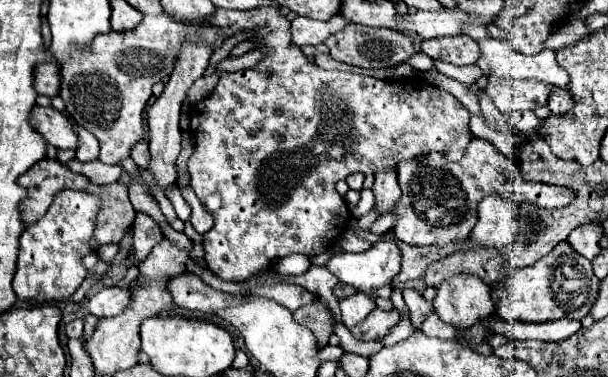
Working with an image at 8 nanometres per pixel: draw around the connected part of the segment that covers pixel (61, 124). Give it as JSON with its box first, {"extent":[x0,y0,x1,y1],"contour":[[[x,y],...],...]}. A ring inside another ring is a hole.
{"extent":[30,105,78,149],"contour":[[[36,105],[30,113],[30,125],[54,147],[58,149],[76,149],[78,137],[72,131],[70,121],[56,111],[54,107],[40,107]]]}

